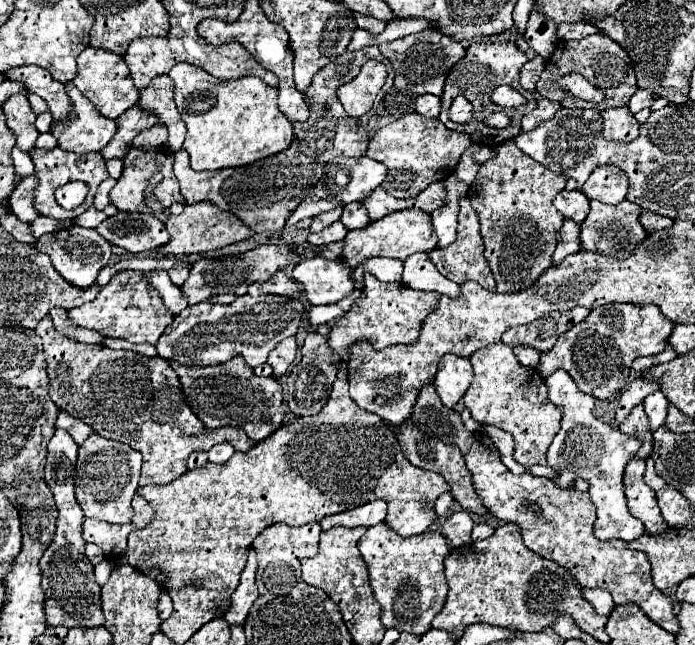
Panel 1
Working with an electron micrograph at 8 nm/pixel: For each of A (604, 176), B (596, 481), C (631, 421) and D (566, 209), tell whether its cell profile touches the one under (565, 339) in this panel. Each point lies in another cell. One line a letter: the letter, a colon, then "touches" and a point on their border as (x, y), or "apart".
A: apart
B: touches (573, 380)
C: apart
D: apart

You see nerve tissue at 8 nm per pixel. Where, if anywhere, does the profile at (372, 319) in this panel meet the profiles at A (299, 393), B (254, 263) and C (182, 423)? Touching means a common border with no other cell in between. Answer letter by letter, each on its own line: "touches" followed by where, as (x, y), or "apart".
A: touches (333, 349)
B: apart
C: apart

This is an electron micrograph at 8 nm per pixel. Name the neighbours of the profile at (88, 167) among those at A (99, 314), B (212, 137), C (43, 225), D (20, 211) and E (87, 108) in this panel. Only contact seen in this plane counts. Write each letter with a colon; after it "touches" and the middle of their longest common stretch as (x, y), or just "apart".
A: apart
B: apart
C: touches (56, 217)
D: touches (33, 195)
E: touches (76, 152)

